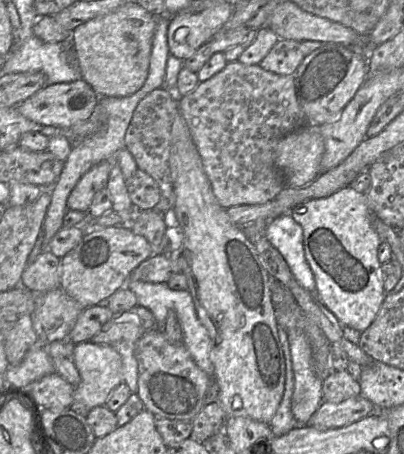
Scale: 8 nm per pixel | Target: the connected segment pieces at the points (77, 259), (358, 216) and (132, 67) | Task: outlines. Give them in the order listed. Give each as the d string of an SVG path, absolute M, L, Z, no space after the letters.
M130 226L85 230L79 244L61 258L60 288L84 309L98 305L124 287L130 273L153 254L153 246Z
M359 177L356 183L343 187L335 193L331 194L330 196L307 200L301 203L300 205L296 206L289 212L289 214L292 215L294 220L303 228L303 245L305 258L314 274L317 300L334 314L334 316L338 319L342 326L354 328L359 332L365 331L372 324L386 296L381 279L382 264L378 260L378 247L381 243L381 239L373 227L374 215L371 209L369 208L365 192L362 191L363 185L365 183L364 181L365 180L362 177Z
M127 3L114 12L81 24L72 31L74 55L82 78L99 97L130 96L142 88L148 76L158 17L147 12L138 3Z

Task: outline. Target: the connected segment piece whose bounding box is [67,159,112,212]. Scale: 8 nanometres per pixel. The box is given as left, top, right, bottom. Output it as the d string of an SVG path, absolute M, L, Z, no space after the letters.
M112 159L101 161L87 171L71 191L67 208L89 212L95 194L105 188L112 168Z

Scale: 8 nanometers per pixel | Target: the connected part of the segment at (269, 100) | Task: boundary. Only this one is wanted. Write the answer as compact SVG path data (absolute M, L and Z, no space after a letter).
M238 60L234 62L228 62L222 71L218 72L206 81L200 82L191 93L184 97L179 97L179 112L184 117L193 142L197 147L205 173L211 183L213 193L219 204L225 209L244 204L263 204L274 199L285 187L285 182L274 163L274 151L277 143L280 139L289 133L292 133L311 123L299 106L293 75L284 76L274 74L264 70L260 65L245 65L240 63Z

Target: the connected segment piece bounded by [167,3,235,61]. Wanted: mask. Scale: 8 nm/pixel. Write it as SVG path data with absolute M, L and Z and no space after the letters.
M220 3L199 13L178 13L167 29L170 55L185 61L203 44L221 32L232 17L235 5Z

